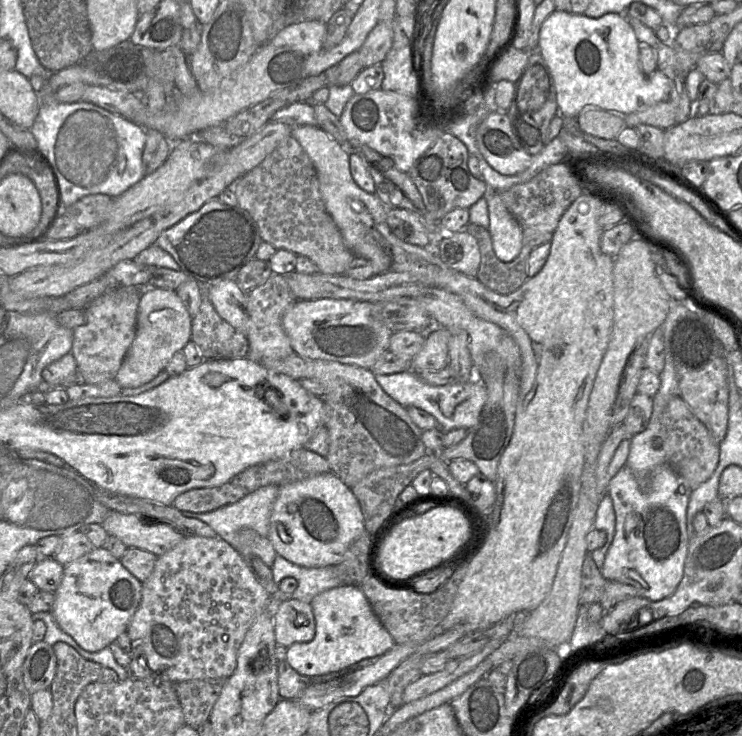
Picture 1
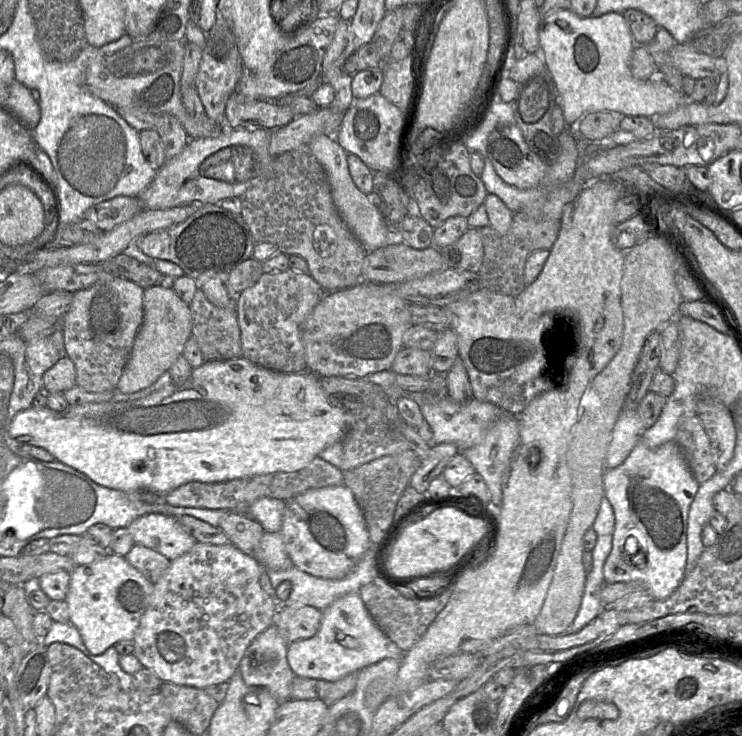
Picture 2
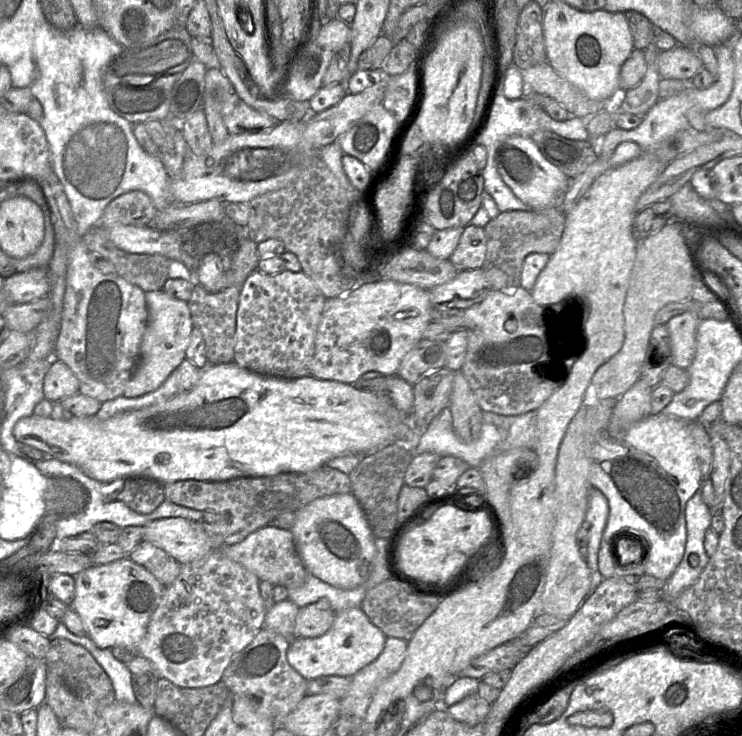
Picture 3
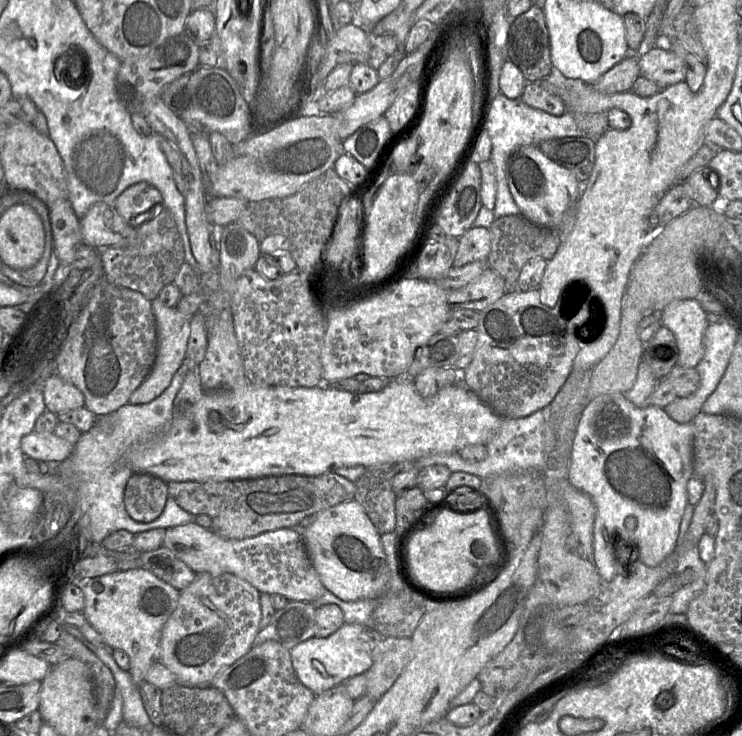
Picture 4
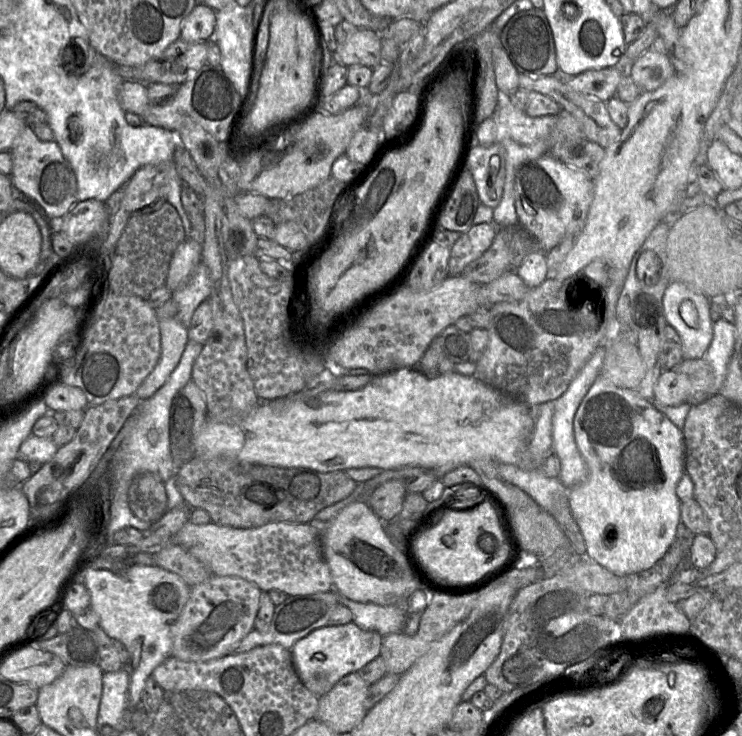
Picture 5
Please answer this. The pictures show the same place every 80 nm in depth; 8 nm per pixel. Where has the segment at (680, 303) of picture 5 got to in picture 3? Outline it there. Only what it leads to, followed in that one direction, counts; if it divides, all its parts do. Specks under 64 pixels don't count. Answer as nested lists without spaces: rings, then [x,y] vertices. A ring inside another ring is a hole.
[[[686,312],[674,316],[666,324],[671,339],[672,365],[687,369],[696,353],[696,331],[701,319],[694,313]]]

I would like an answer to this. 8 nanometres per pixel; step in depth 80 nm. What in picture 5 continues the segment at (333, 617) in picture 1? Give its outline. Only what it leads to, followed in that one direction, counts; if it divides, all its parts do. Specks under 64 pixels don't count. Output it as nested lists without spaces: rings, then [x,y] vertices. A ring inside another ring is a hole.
[[[355,623],[316,629],[298,640],[290,650],[293,665],[305,687],[317,697],[328,693],[343,677],[358,672],[380,655],[382,636]]]

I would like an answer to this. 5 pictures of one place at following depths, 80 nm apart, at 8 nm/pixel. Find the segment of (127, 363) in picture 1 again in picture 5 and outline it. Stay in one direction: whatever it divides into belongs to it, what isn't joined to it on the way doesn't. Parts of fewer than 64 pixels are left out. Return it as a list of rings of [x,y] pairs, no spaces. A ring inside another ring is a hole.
[[[175,317],[159,320],[161,354],[158,363],[137,388],[135,395],[140,401],[153,396],[178,365],[189,341],[188,328]]]

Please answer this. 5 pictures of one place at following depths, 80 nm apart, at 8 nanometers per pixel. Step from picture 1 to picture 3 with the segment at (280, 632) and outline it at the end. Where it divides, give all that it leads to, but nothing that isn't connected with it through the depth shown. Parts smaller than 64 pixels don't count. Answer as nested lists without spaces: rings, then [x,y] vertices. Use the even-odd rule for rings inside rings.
[[[326,599],[300,608],[295,621],[296,638],[317,638],[331,628],[336,612]]]

